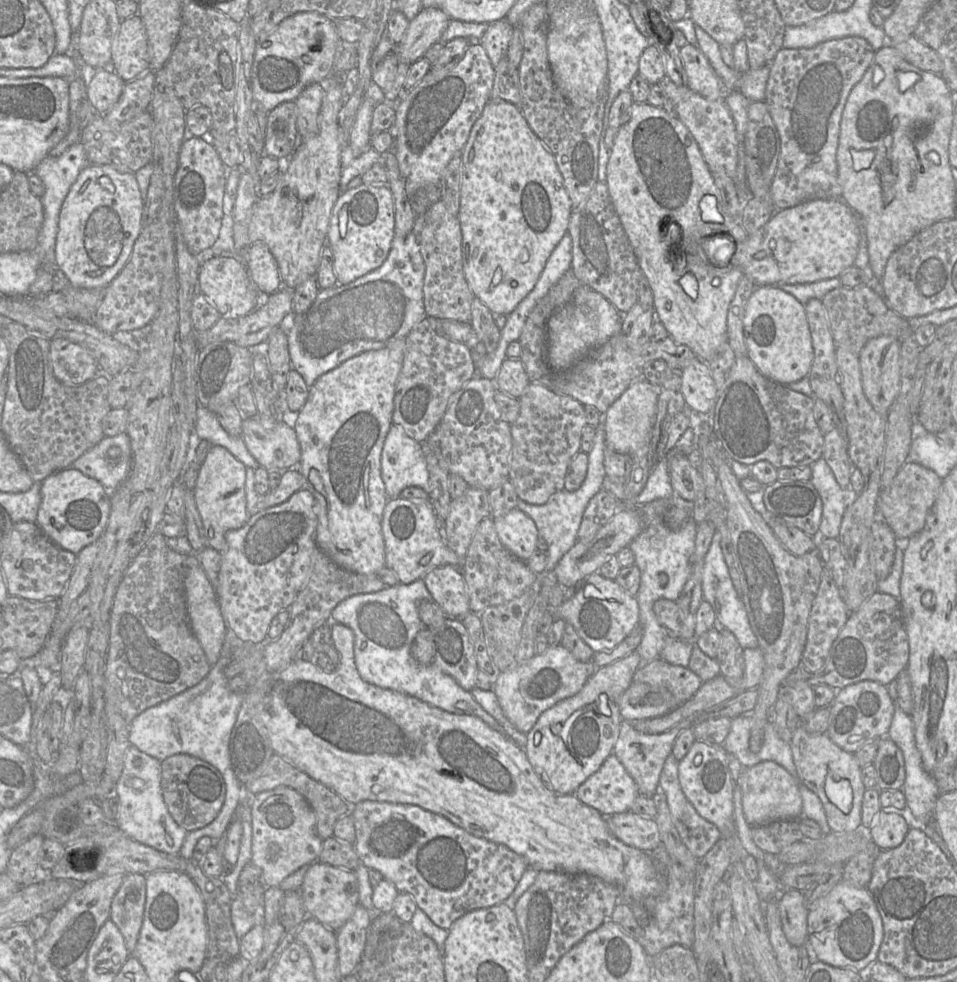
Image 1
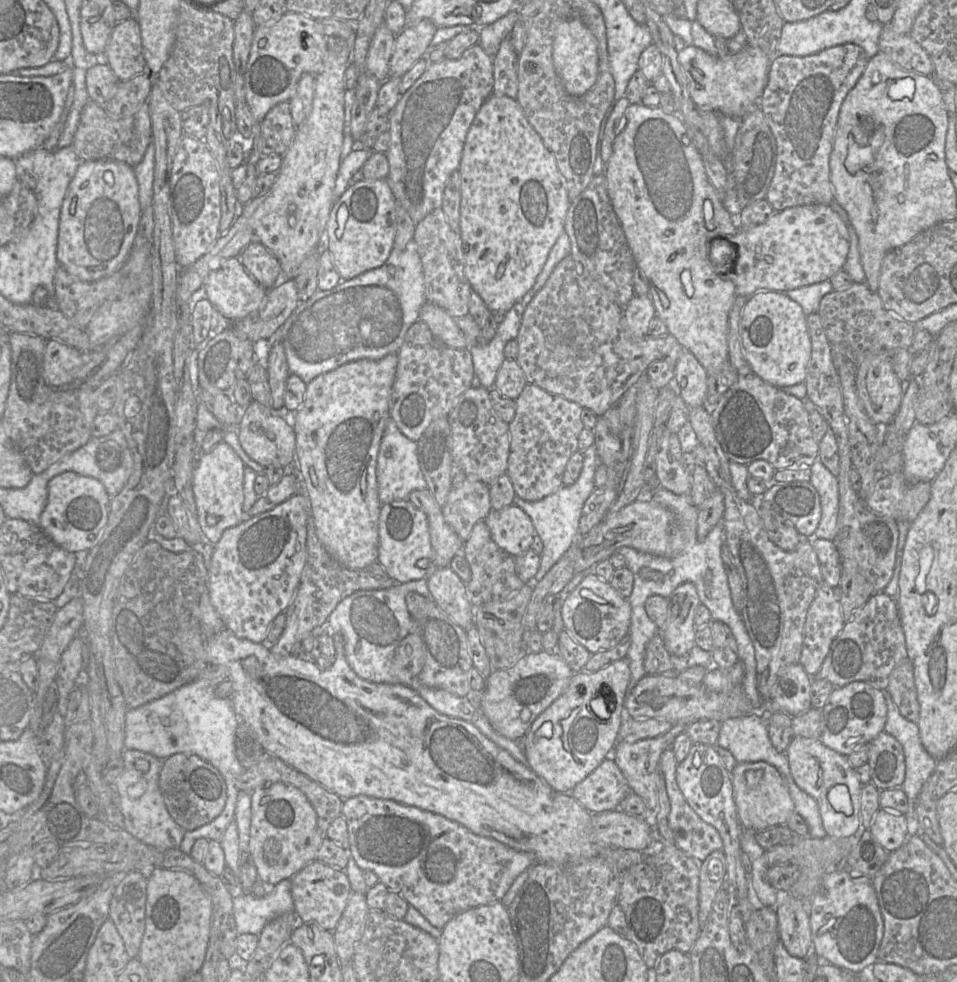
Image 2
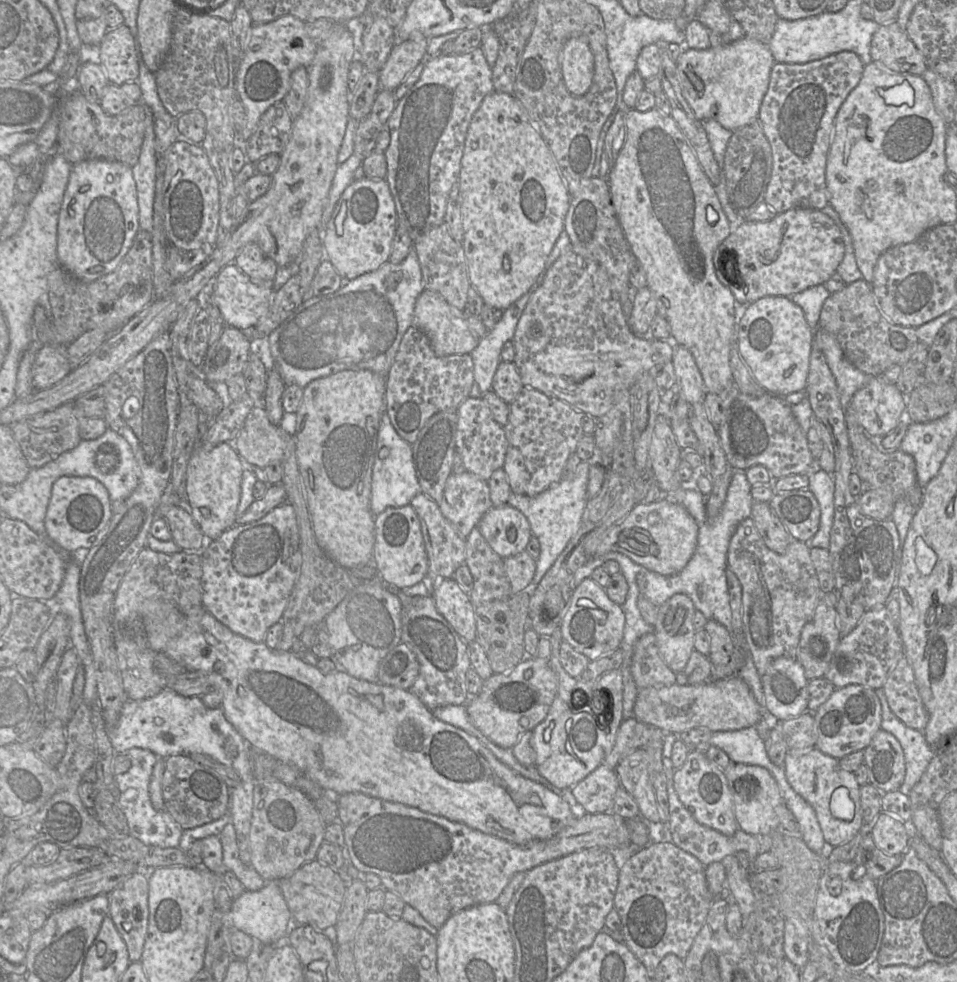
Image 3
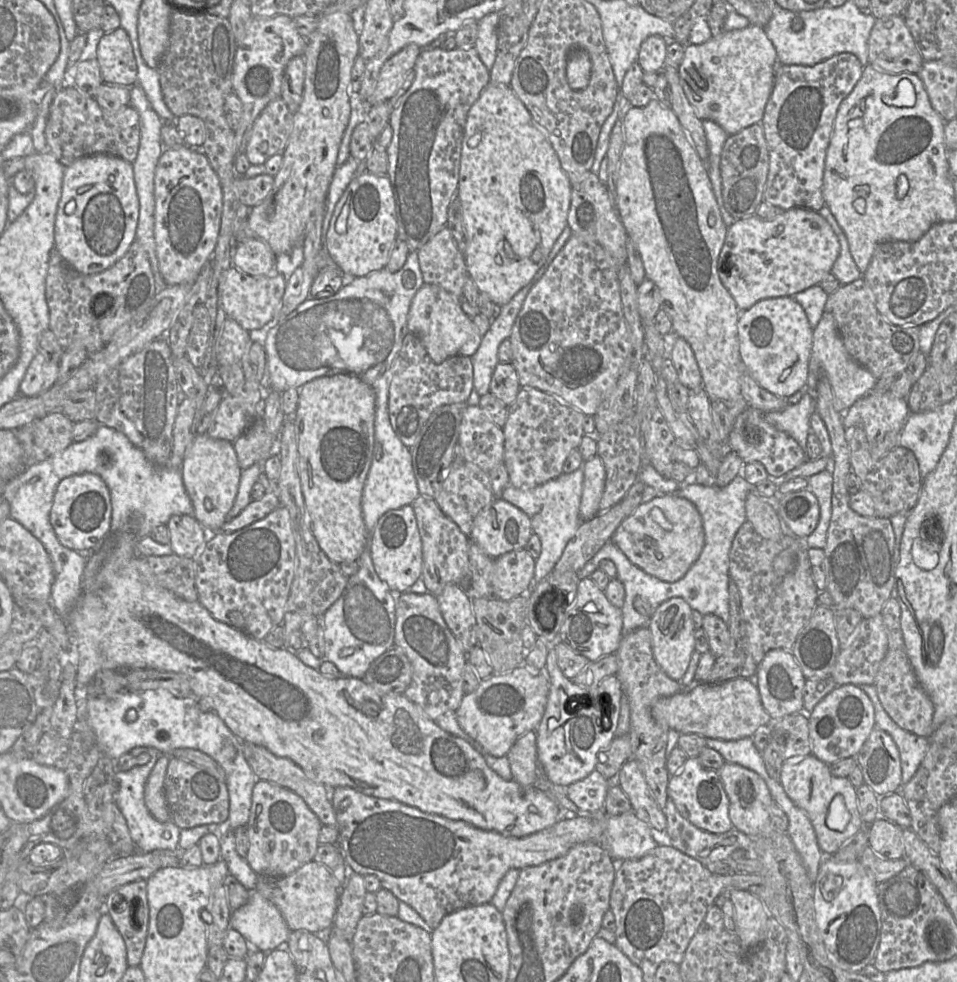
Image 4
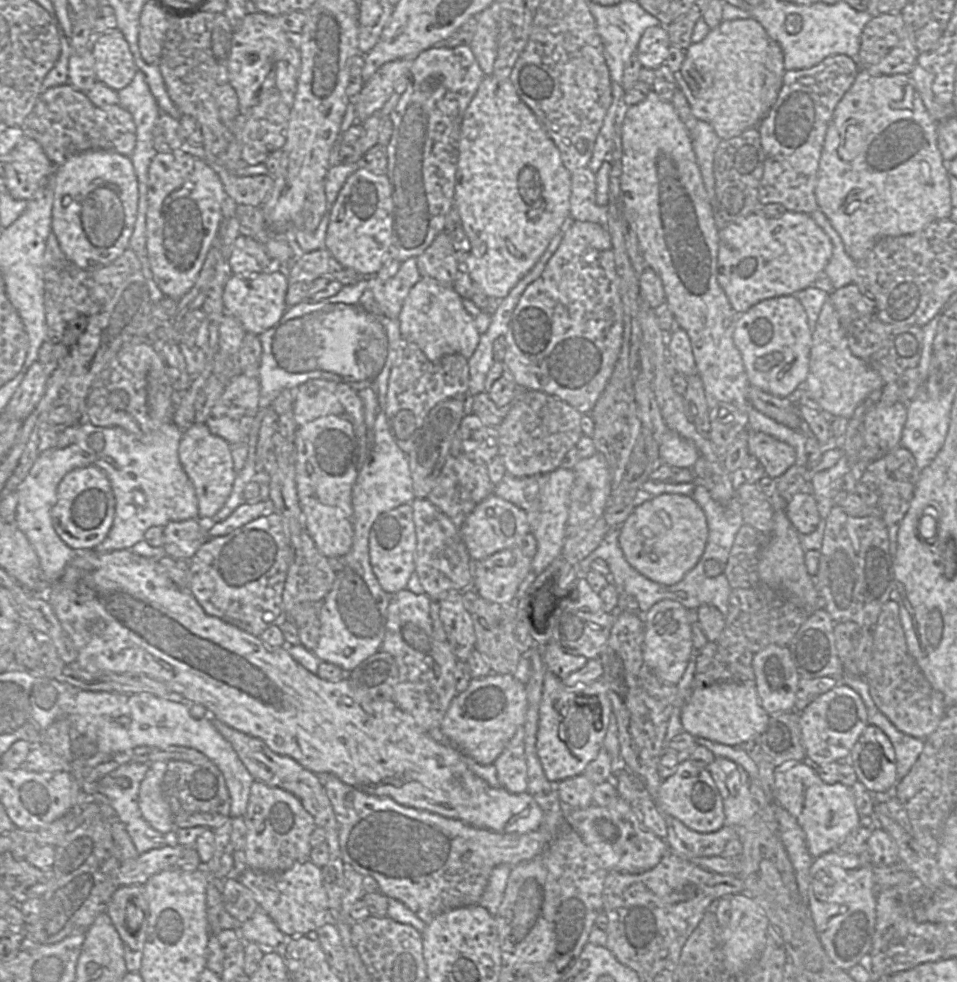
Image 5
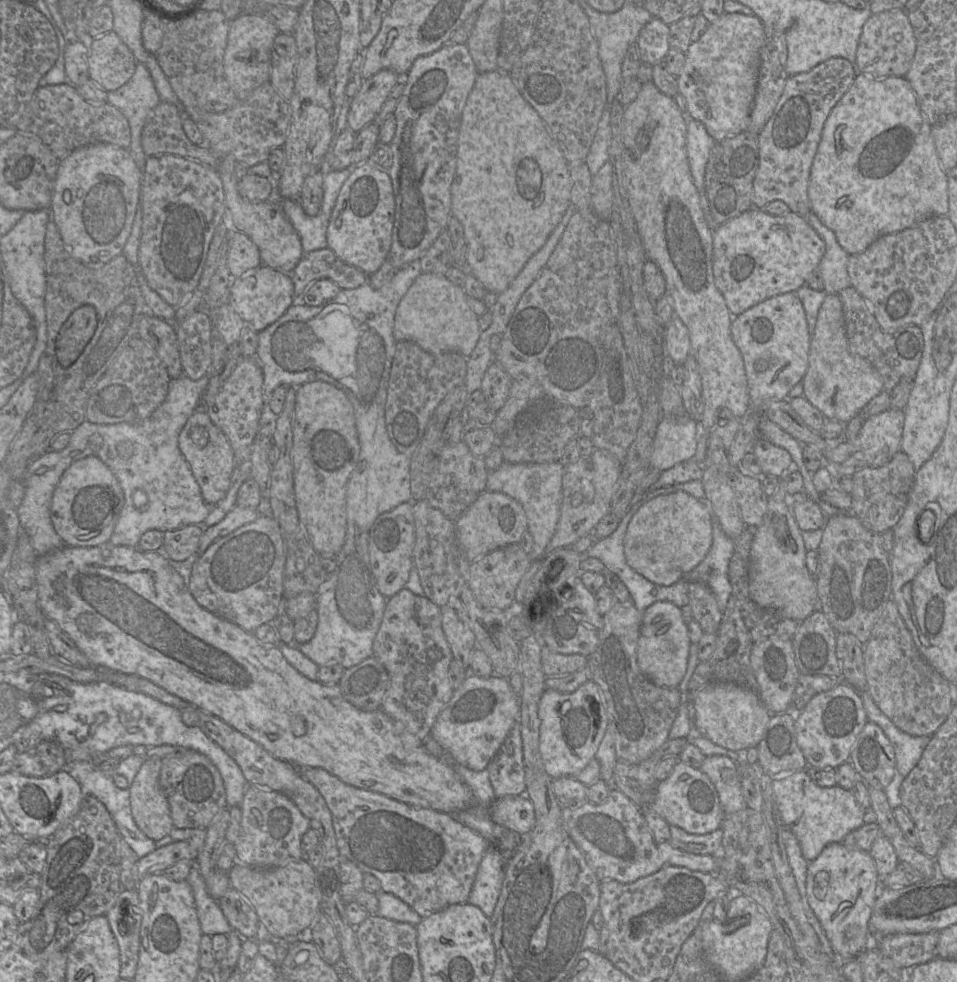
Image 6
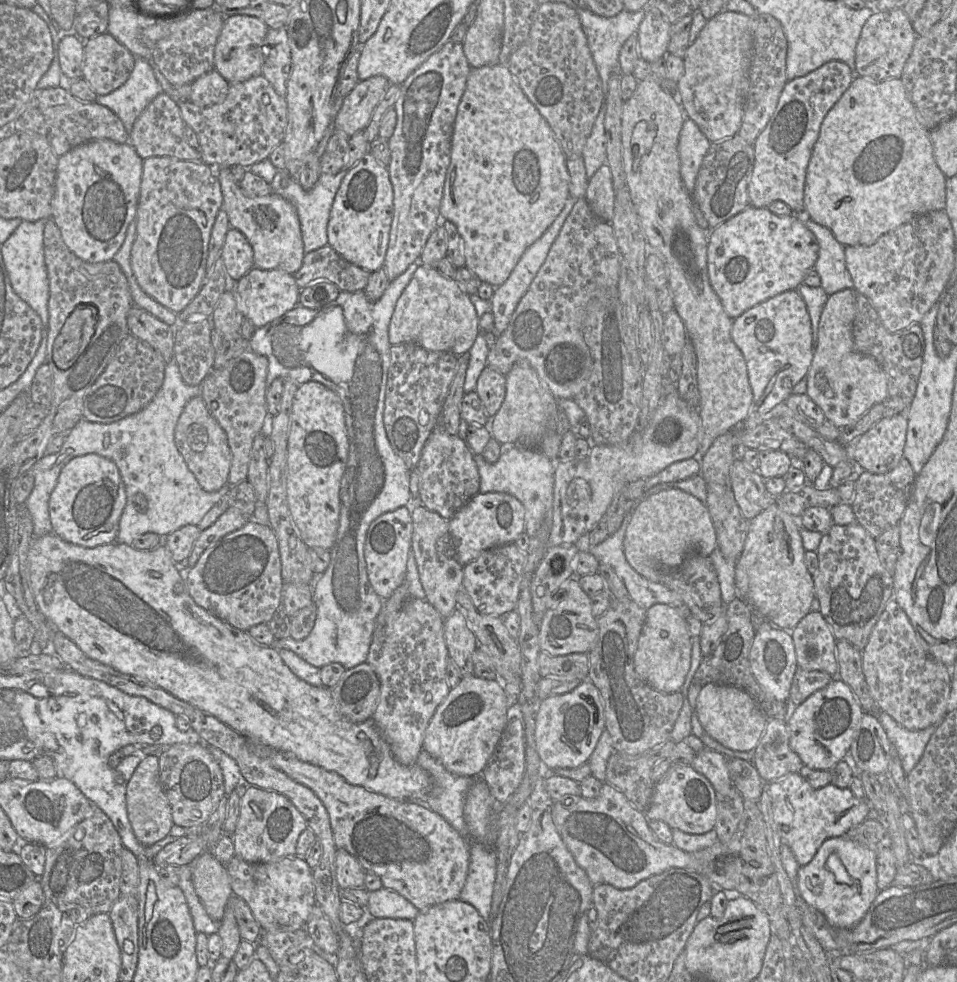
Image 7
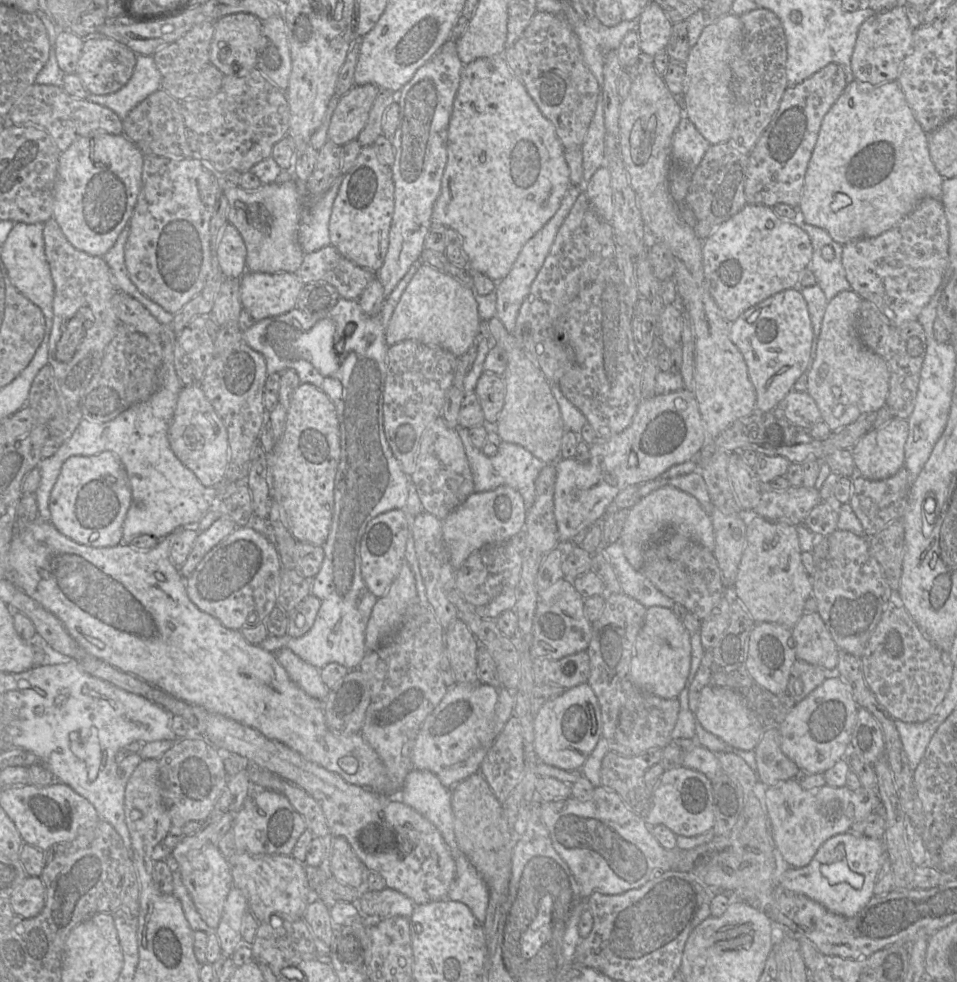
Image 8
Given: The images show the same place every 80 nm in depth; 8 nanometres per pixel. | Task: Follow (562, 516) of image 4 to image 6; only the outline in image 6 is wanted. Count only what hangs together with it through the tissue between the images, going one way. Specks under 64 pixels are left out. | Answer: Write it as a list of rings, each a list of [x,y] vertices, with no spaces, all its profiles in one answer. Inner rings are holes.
[[[503,461],[501,466],[487,475],[486,490],[504,493],[518,501],[527,516],[527,530],[533,537],[533,548],[529,554],[533,559],[542,559],[559,520],[563,498],[562,477],[564,465],[560,461],[552,463],[514,464]]]

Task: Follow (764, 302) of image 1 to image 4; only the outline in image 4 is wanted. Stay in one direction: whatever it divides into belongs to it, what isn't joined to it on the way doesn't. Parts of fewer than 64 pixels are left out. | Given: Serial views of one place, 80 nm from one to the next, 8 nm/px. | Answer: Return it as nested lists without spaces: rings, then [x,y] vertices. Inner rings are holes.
[[[794,297],[758,301],[738,319],[737,332],[741,360],[761,387],[781,398],[806,388],[813,330],[805,310]]]

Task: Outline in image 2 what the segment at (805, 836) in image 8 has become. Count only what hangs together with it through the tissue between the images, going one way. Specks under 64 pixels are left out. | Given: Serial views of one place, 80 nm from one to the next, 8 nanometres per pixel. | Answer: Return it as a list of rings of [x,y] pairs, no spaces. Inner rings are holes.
[[[800,736],[791,739],[785,753],[796,785],[816,800],[827,835],[837,838],[857,836],[863,829],[860,820],[863,785],[846,756],[825,746],[820,739]]]

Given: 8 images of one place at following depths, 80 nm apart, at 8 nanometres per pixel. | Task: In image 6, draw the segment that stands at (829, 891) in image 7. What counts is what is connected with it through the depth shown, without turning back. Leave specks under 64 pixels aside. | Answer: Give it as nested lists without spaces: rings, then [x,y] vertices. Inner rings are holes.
[[[831,843],[821,851],[816,859],[808,863],[806,875],[808,904],[830,942],[833,952],[841,960],[855,959],[858,954],[872,945],[870,919],[880,889],[881,878],[869,852],[851,850],[842,843]]]

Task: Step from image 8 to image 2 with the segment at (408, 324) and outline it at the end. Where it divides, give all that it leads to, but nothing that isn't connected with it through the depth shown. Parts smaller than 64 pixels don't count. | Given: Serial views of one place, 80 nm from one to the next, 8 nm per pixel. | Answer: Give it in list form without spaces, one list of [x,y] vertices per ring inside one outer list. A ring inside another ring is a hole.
[[[426,301],[420,309],[419,320],[425,322],[432,334],[448,347],[464,349],[471,345],[455,319],[435,304]]]

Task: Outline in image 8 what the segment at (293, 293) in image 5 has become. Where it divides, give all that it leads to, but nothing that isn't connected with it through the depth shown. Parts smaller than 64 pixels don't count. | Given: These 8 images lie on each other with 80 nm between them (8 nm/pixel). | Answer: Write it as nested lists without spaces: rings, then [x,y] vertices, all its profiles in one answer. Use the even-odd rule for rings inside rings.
[[[332,245],[305,254],[296,273],[304,284],[325,281],[338,290],[340,297],[356,300],[377,277],[377,272],[356,265]]]

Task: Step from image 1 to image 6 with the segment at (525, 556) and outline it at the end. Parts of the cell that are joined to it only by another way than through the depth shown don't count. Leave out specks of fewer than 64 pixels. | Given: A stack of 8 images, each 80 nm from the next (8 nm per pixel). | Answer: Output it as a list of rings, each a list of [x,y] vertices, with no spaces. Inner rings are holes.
[[[484,491],[454,523],[459,545],[470,562],[497,548],[519,544],[524,532],[528,531],[522,505],[501,492]]]

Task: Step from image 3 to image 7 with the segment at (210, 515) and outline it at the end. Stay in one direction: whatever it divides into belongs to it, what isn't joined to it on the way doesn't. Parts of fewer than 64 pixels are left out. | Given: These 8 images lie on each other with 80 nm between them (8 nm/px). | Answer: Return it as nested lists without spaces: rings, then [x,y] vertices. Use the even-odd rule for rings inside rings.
[[[201,395],[186,404],[176,424],[174,439],[179,453],[204,491],[216,492],[228,484],[232,454],[227,435],[211,416]]]

